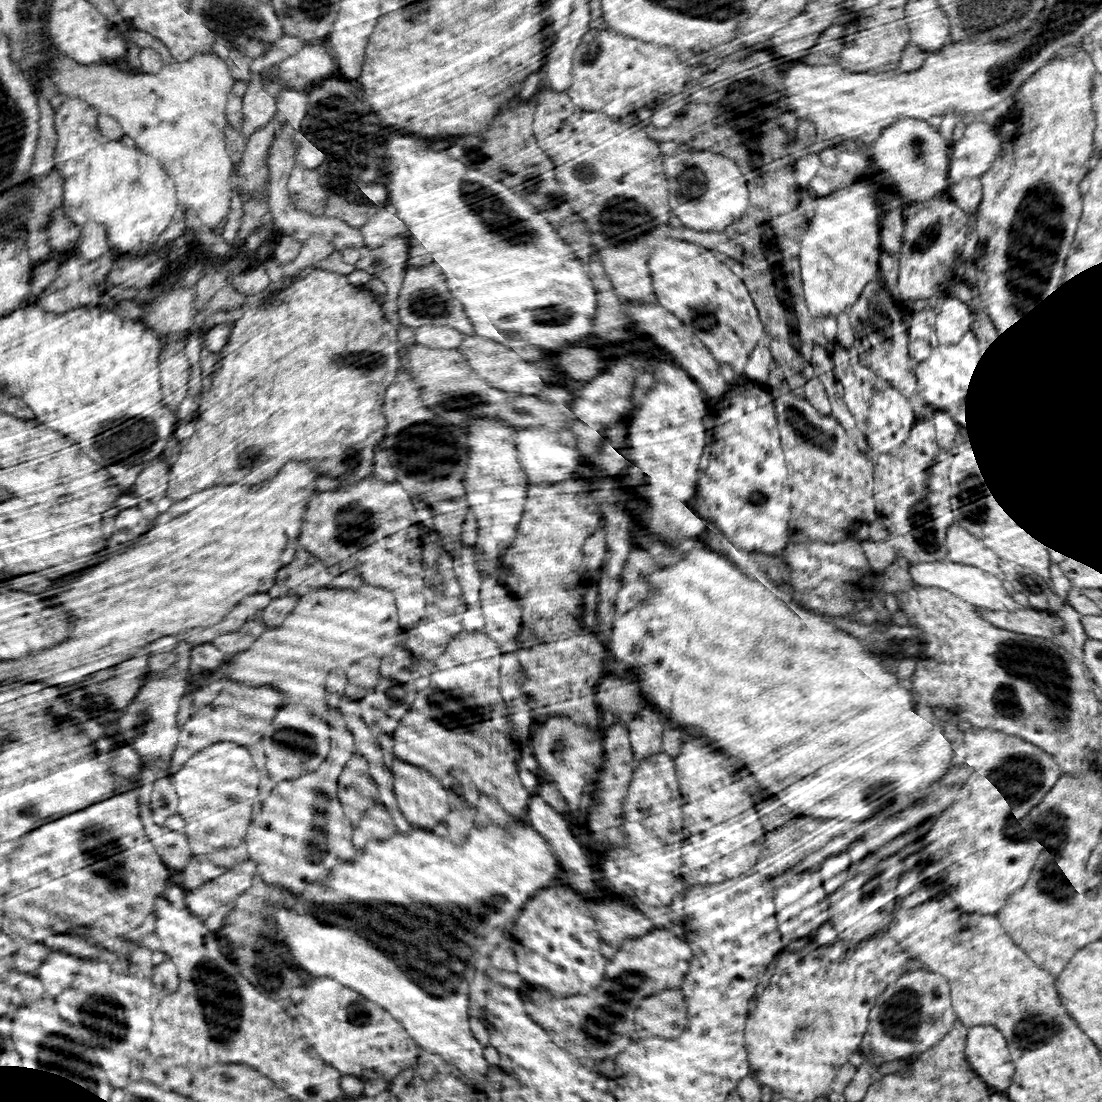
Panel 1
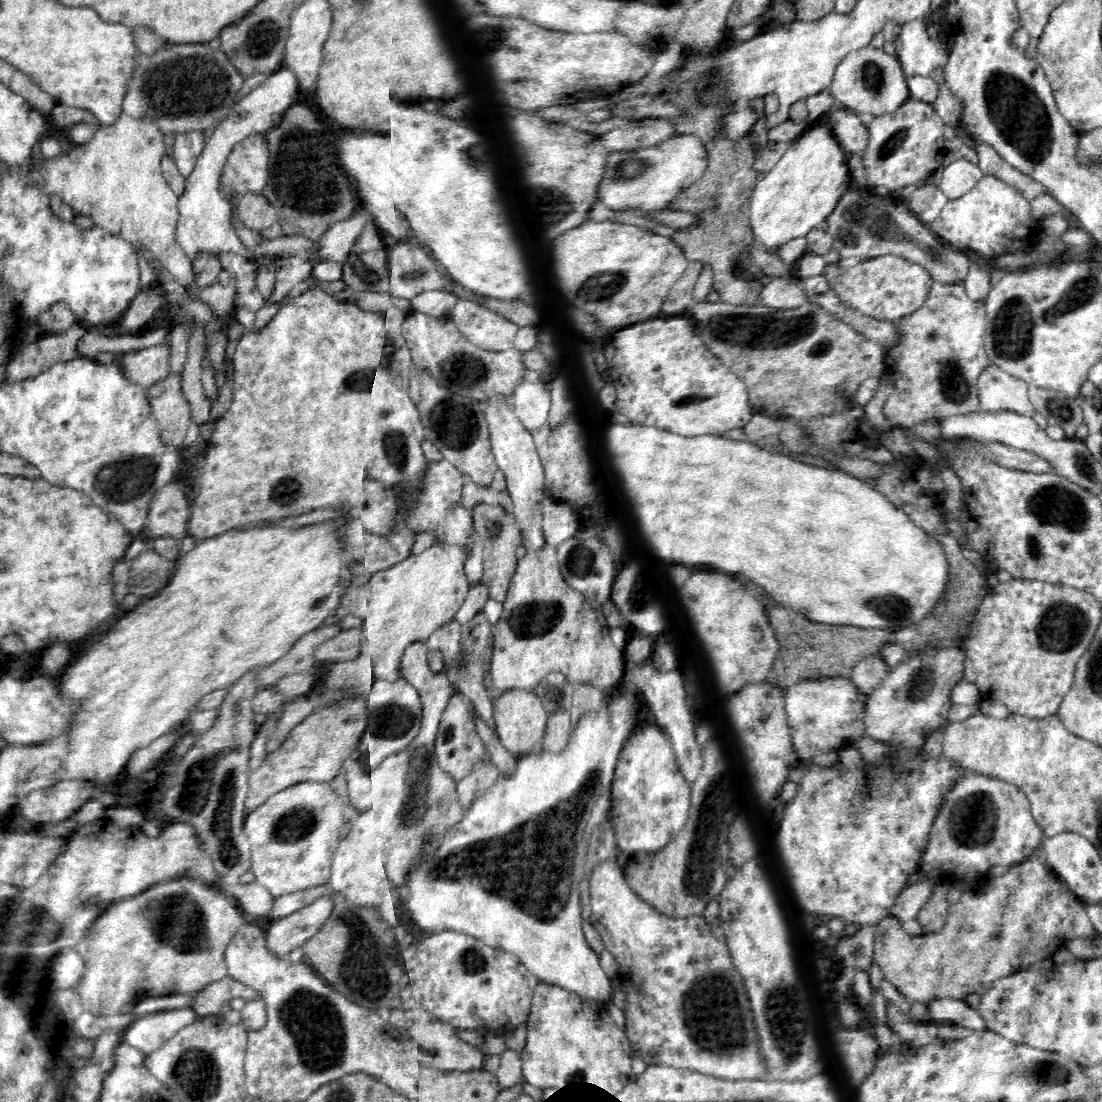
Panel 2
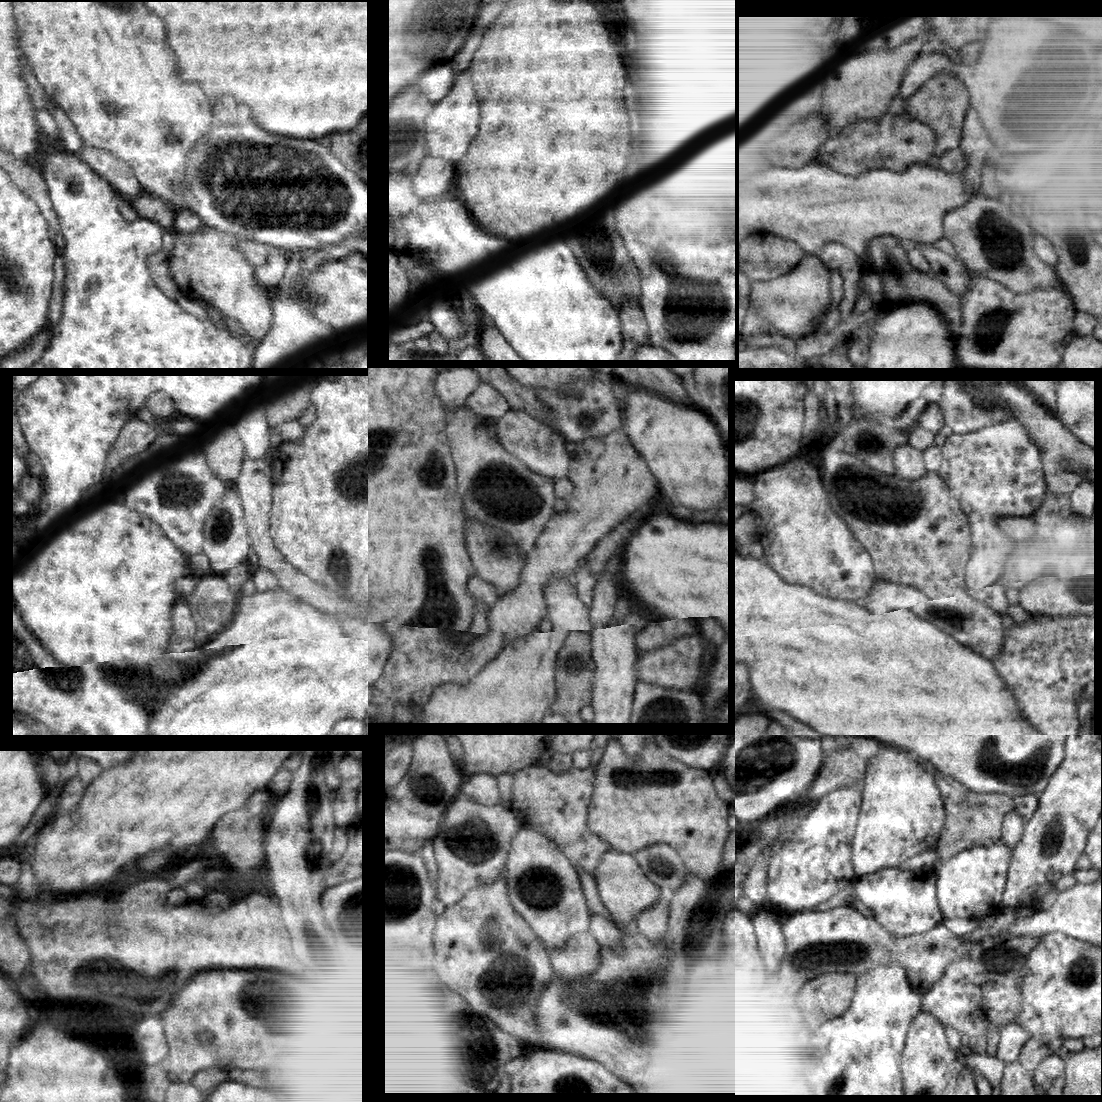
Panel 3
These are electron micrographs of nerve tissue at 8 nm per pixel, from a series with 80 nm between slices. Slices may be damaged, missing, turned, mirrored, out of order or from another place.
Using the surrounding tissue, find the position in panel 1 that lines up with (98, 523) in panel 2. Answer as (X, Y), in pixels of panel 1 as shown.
(89, 476)

